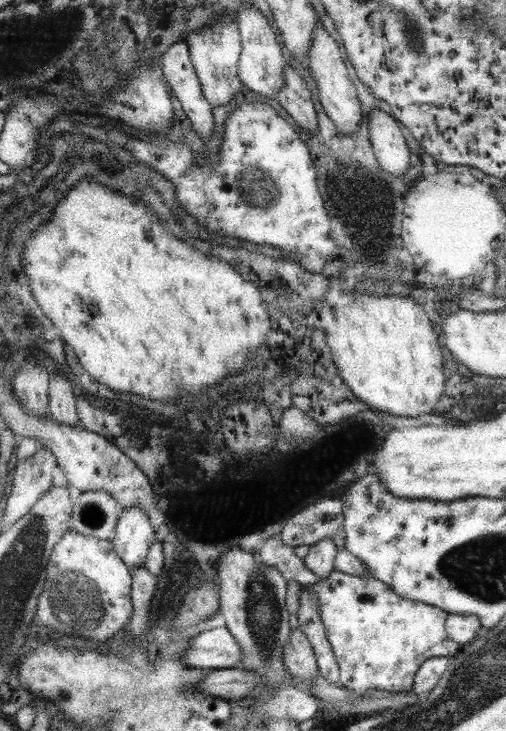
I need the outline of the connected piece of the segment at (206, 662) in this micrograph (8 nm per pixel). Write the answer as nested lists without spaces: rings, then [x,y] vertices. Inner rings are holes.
[[[226,628],[198,634],[185,649],[181,660],[190,668],[227,669],[241,666],[241,648]]]

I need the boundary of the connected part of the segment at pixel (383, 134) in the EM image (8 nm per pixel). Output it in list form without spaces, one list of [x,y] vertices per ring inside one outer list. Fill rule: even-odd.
[[[379,108],[368,114],[370,140],[378,162],[392,174],[404,174],[410,164],[410,152],[396,119]]]

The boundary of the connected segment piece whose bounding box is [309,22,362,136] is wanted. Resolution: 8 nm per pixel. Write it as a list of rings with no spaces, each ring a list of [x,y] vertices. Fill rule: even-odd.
[[[318,22],[318,27],[313,33],[312,49],[309,50],[309,70],[311,76],[317,82],[319,99],[323,104],[325,113],[329,114],[331,120],[338,126],[338,131],[353,136],[358,128],[358,122],[362,120],[362,111],[360,110],[360,101],[356,97],[356,87],[348,77],[348,69],[344,64],[344,60],[342,60],[342,52],[338,52],[338,50],[340,48],[338,48],[336,40],[328,36],[326,28]]]

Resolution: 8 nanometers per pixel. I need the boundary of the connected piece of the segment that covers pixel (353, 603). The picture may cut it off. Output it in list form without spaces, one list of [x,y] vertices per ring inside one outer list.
[[[332,571],[316,584],[304,586],[318,597],[321,619],[324,620],[328,639],[340,666],[339,684],[356,694],[368,693],[370,689],[388,692],[412,692],[418,669],[432,657],[451,657],[460,652],[462,644],[449,638],[445,627],[450,614],[441,607],[429,603],[414,602],[394,591],[386,583],[368,575],[367,577]]]

